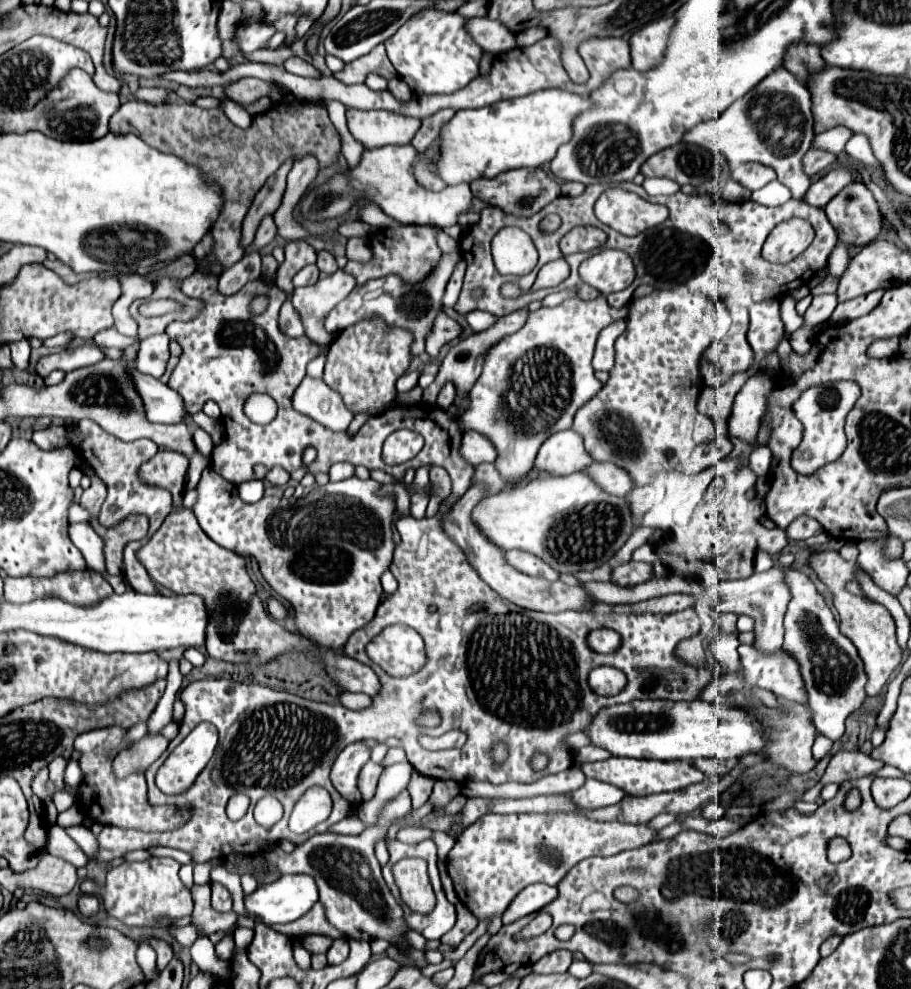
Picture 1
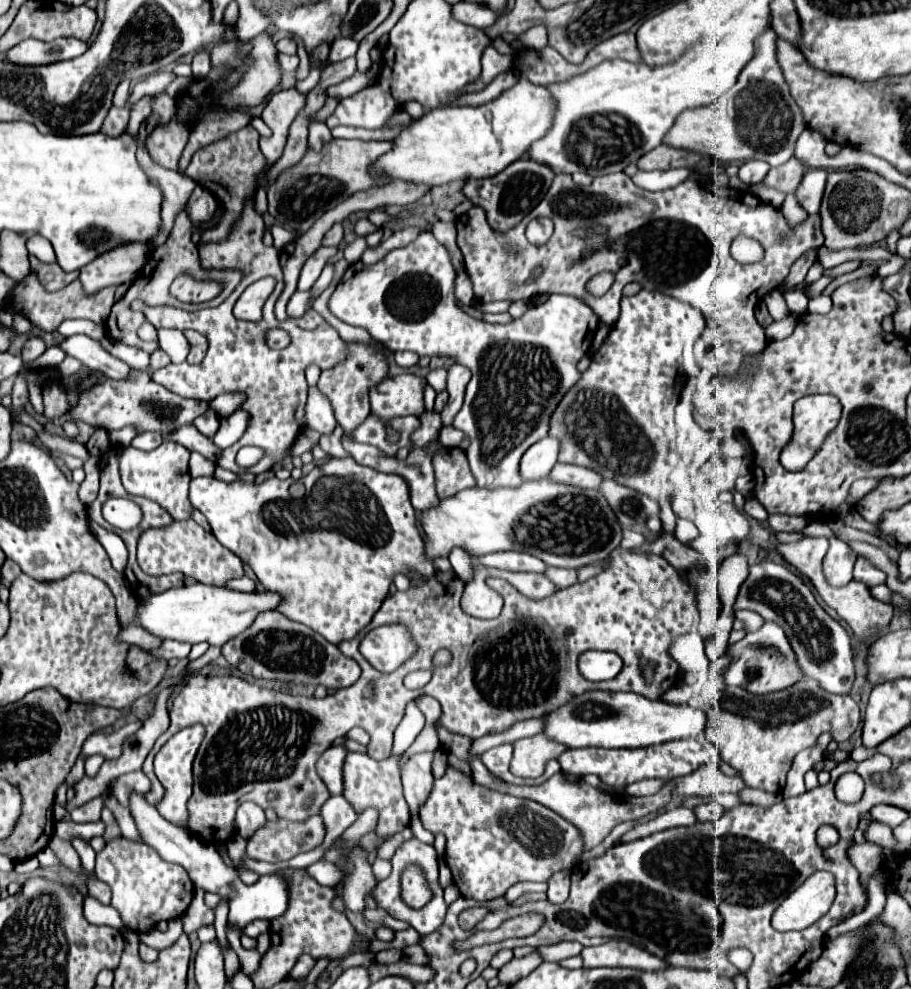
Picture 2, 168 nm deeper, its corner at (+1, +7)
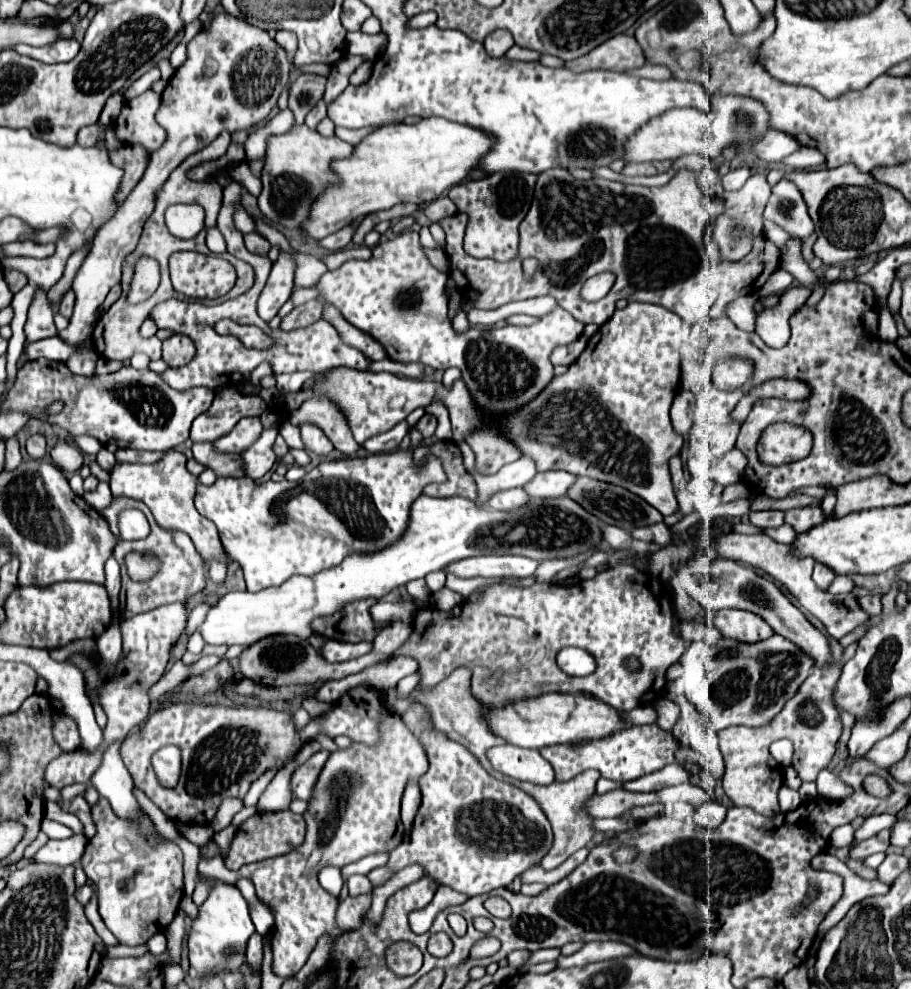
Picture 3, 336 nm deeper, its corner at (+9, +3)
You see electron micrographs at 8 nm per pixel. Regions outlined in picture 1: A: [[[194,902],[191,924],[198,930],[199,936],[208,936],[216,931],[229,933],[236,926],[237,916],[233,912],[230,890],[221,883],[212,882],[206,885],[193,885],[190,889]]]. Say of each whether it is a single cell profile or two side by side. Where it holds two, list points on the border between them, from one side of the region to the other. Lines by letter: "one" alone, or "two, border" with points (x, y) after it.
A: two, border (212, 884), (209, 897), (211, 905), (217, 911), (231, 910)

